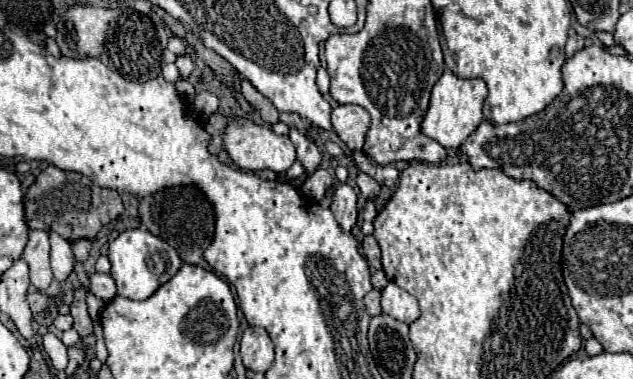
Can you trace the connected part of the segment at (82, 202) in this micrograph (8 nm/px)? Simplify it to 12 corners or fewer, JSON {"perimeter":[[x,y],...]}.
{"perimeter":[[49,165],[25,191],[29,229],[95,239],[123,211],[115,189]]}

